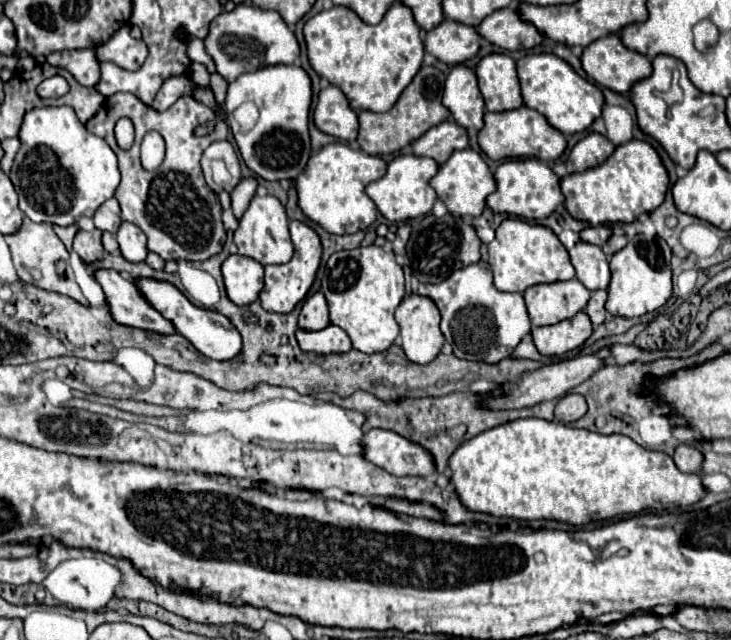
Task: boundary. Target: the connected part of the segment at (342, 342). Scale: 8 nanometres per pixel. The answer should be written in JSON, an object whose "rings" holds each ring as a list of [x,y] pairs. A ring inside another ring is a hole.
{"rings":[[[335,324],[325,326],[323,330],[297,330],[297,342],[305,352],[319,352],[319,354],[331,354],[331,352],[347,352],[351,348],[349,336]]]}

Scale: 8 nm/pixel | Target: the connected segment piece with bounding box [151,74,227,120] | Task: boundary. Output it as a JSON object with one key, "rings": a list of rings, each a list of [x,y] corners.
{"rings":[[[181,74],[181,76],[171,76],[163,82],[161,90],[157,92],[157,98],[155,102],[151,104],[155,110],[167,110],[177,98],[182,96],[191,96],[195,100],[209,106],[217,118],[227,118],[225,116],[225,110],[215,102],[215,96],[211,92],[211,88],[200,88],[198,87],[192,79],[190,79],[187,74]]]}

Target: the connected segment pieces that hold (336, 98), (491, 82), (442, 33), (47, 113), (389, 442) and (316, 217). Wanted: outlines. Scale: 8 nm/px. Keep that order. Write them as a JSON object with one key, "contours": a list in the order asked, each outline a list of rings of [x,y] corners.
{"contours":[[[[327,86],[319,92],[319,100],[313,110],[313,124],[317,130],[343,142],[353,142],[359,132],[357,114],[349,108],[343,92],[335,86]]],[[[487,54],[475,68],[479,90],[489,112],[515,110],[523,106],[515,60],[507,54]]],[[[445,18],[439,26],[425,32],[425,50],[445,64],[461,64],[479,50],[481,36],[475,28]]],[[[45,106],[45,108],[29,110],[21,120],[19,140],[21,140],[21,148],[15,156],[9,176],[17,190],[21,212],[33,222],[47,222],[57,226],[75,224],[85,216],[91,218],[97,212],[97,208],[115,194],[119,186],[117,156],[103,138],[87,132],[85,124],[79,122],[73,108]]],[[[369,430],[363,436],[365,458],[393,476],[435,474],[435,460],[429,450],[391,430]]],[[[331,142],[311,156],[305,170],[297,176],[297,206],[311,222],[331,234],[355,234],[371,226],[377,218],[377,208],[365,194],[365,186],[379,180],[385,172],[387,164],[383,158],[353,150],[341,142]]]]}

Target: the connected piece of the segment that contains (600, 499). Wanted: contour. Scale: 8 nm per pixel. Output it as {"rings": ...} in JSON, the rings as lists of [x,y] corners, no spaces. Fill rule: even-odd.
{"rings":[[[521,418],[481,432],[453,452],[449,468],[453,470],[451,484],[463,504],[473,512],[509,516],[517,520],[557,520],[571,526],[585,526],[591,520],[639,514],[643,510],[691,506],[707,494],[701,474],[681,472],[673,458],[665,452],[647,450],[623,434],[605,436],[539,418]]]}

